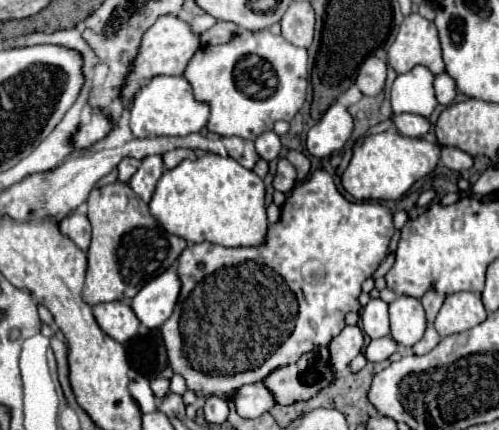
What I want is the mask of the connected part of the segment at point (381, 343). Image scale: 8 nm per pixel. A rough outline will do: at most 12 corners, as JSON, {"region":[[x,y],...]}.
{"region":[[391,337],[373,339],[365,349],[367,361],[385,361],[395,353]]}

